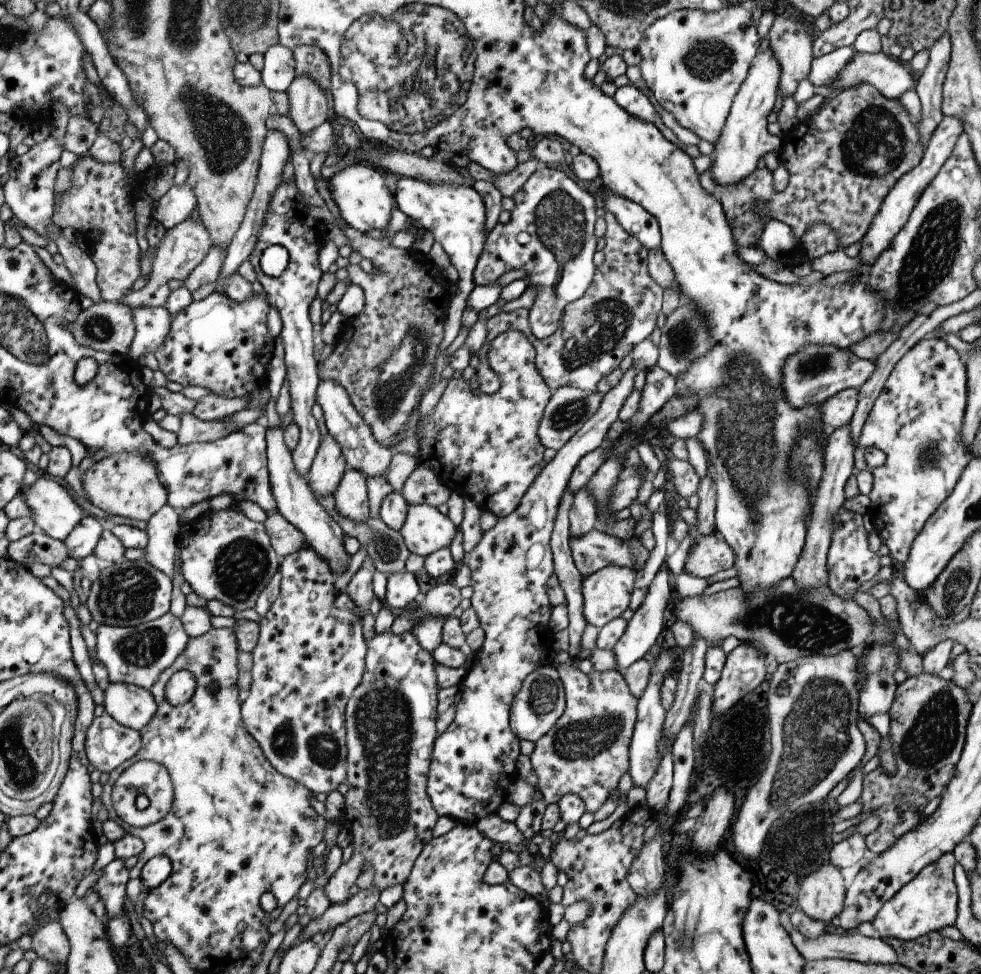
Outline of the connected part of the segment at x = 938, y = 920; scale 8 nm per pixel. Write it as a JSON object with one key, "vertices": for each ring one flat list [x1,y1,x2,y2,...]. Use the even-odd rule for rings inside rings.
{"vertices":[[952,853,944,854,934,863,926,865,907,884,904,884,874,916,870,922,878,938,889,937,908,941,927,933,951,926,956,919,956,886,953,882,953,867,956,860]]}

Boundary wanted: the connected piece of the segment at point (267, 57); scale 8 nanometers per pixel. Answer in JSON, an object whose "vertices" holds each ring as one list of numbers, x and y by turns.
{"vertices":[[278,42,262,54,261,84,270,91,286,92,296,76,292,50]]}

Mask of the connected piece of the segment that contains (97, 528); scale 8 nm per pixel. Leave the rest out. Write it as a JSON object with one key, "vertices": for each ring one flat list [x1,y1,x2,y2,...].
{"vertices":[[91,514,83,515,62,540,67,557,79,562,87,554,93,553,105,527,100,520,93,519]]}

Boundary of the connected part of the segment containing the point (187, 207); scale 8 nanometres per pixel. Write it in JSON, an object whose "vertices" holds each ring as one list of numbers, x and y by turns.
{"vertices":[[186,182,179,187,173,184,161,198,151,204,151,218,168,229,189,217,195,206,196,198]]}

